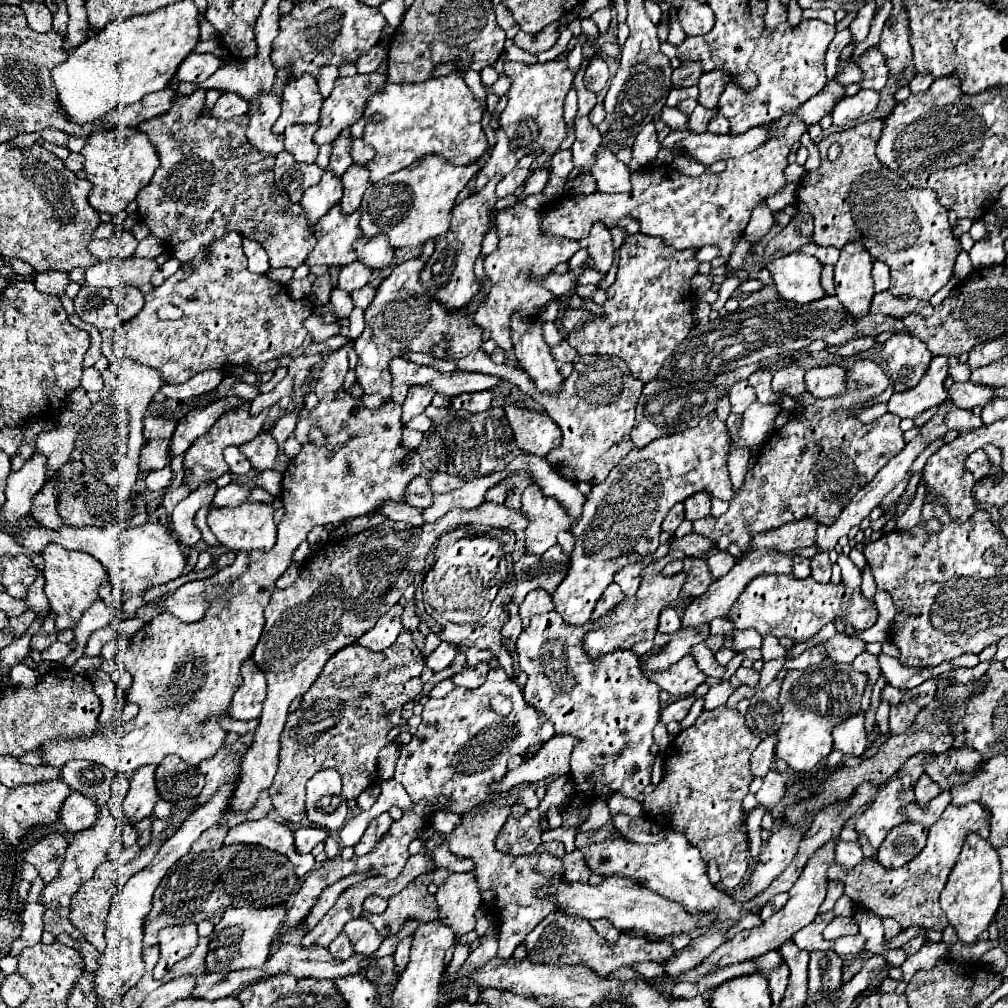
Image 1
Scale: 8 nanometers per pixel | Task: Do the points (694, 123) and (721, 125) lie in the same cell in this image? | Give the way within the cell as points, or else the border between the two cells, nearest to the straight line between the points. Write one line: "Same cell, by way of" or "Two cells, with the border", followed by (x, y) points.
Two cells, with the border (707, 130), (707, 126), (710, 122), (710, 119), (713, 116), (716, 116), (719, 112)

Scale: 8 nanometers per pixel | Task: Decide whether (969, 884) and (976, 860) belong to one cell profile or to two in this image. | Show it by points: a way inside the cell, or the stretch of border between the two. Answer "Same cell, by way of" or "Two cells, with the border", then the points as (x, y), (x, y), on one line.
Same cell, by way of (976, 873)

